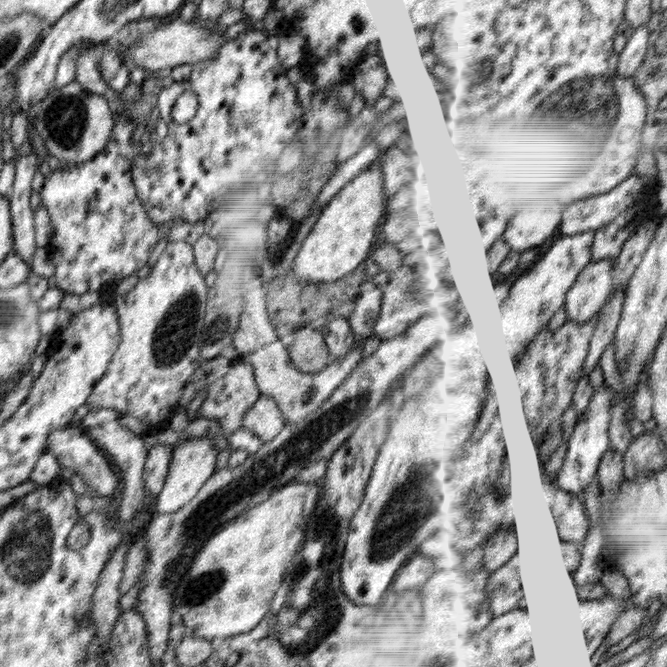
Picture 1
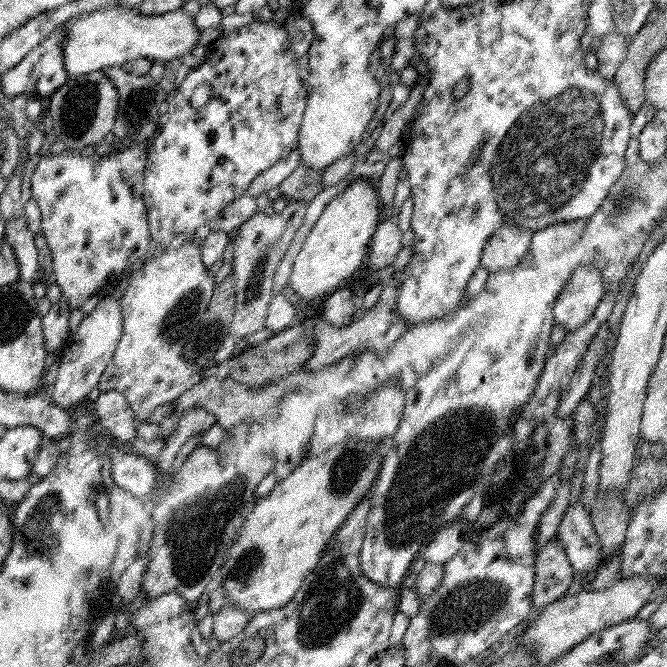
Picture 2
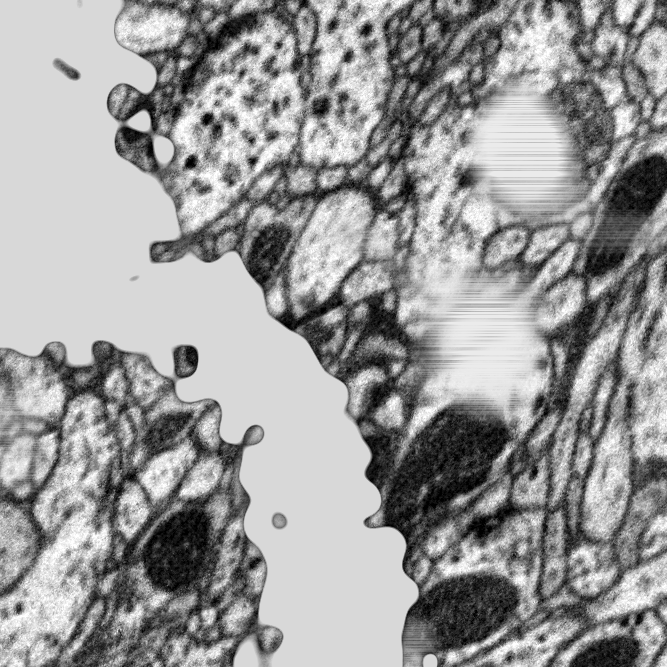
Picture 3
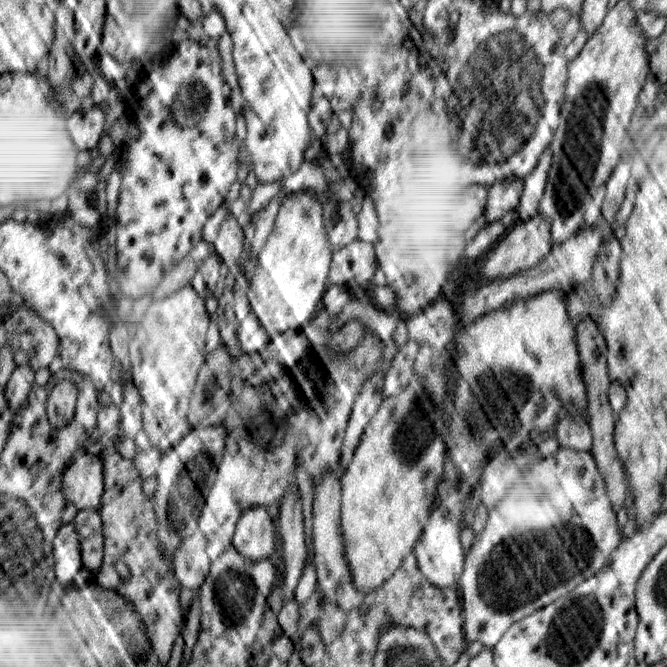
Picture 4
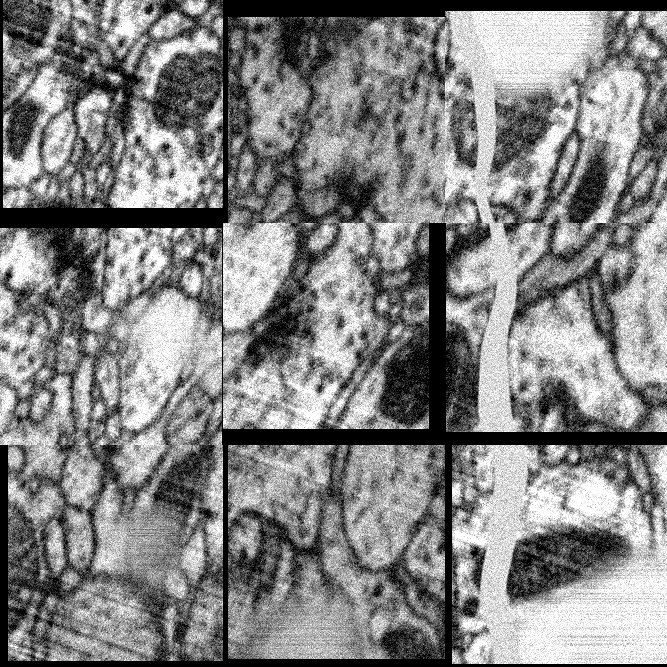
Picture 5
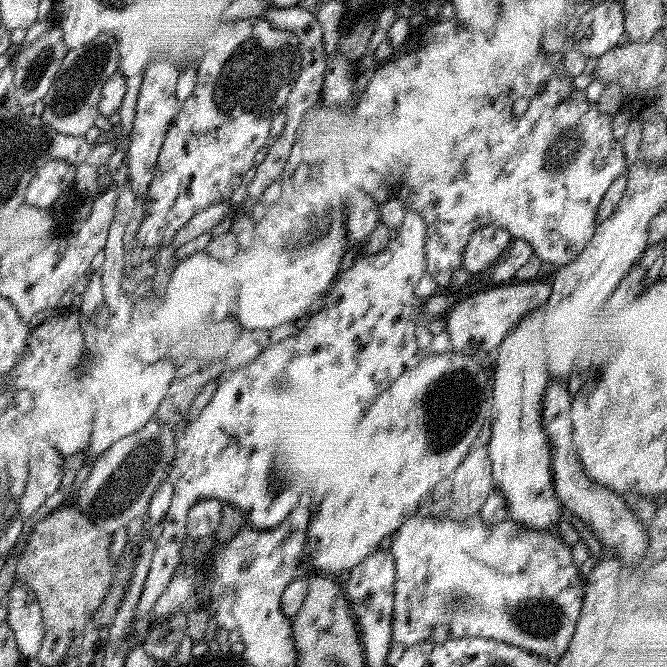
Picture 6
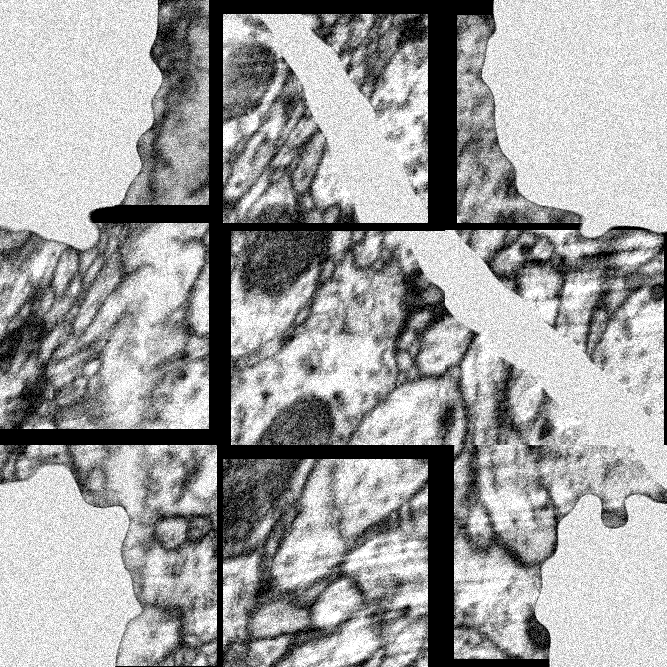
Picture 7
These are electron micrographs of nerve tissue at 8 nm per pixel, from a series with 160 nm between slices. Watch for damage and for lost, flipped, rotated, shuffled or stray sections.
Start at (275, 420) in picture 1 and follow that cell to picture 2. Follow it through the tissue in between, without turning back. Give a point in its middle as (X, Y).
(231, 402)

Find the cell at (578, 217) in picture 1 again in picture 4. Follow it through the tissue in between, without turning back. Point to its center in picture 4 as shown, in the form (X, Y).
(504, 197)

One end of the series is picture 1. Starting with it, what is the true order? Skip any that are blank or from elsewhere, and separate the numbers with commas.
1, 2, 3, 4, 5, 6, 7

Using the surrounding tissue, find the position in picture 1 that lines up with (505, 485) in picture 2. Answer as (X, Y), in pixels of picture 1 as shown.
(485, 483)

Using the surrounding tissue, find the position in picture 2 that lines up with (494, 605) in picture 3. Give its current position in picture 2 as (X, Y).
(501, 600)

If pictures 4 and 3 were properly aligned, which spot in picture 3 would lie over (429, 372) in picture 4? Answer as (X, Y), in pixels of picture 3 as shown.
(415, 397)

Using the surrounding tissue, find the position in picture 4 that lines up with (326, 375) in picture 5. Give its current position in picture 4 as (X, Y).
(354, 389)

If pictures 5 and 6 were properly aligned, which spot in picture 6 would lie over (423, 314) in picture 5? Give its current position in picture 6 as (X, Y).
(446, 354)

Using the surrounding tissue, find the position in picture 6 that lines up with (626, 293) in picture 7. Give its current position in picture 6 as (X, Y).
(620, 301)

